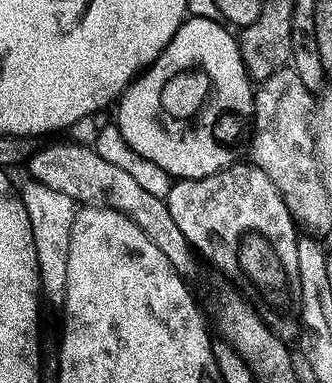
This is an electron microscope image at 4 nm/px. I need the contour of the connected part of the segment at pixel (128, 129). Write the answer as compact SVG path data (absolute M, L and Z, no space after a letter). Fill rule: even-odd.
M182 24L171 47L167 47L153 68L134 83L115 106L115 128L119 135L123 135L127 147L143 155L143 159L163 167L163 171L178 183L207 179L219 171L232 169L245 155L251 97L245 91L239 67L233 58L233 46L220 35L213 25Z

